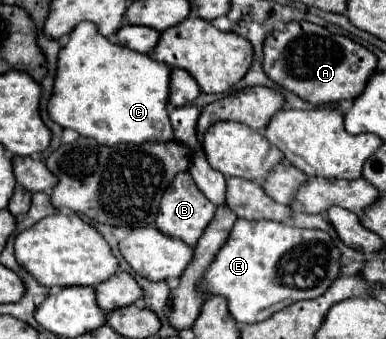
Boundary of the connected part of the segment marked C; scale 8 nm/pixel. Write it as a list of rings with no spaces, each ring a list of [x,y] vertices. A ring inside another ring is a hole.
[[[80,22],[68,44],[60,50],[58,56],[58,74],[54,82],[54,94],[48,102],[48,112],[54,122],[62,128],[74,128],[84,138],[94,138],[104,146],[124,144],[144,144],[144,142],[168,142],[172,140],[172,126],[166,112],[170,96],[170,66],[154,62],[148,54],[134,52],[122,44],[106,40],[98,34],[96,26],[90,22]]]

